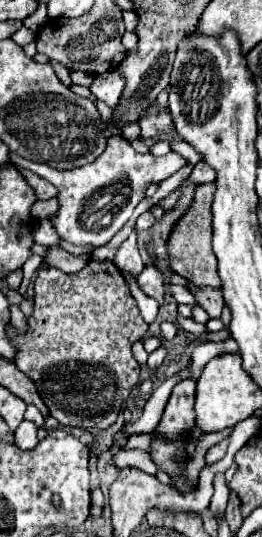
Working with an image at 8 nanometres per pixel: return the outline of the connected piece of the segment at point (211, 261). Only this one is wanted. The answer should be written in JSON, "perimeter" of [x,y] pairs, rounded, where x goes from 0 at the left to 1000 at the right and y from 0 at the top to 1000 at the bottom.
{"perimeter":[[[809,339],[802,343],[756,343],[733,380],[718,387],[718,395],[664,417],[641,451],[634,451],[634,466],[641,466],[641,480],[649,480],[649,495],[672,510],[710,514],[718,521],[748,525],[748,529],[779,529],[779,533],[840,533],[840,518],[824,507],[824,477],[809,469],[809,399],[802,399],[802,372],[809,372]]]}

